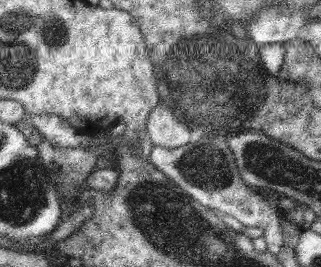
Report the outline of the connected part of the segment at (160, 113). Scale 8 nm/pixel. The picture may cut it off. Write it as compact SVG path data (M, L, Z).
M164 102L154 105L148 113L145 129L153 146L175 149L190 143L191 130L176 119L172 109Z

